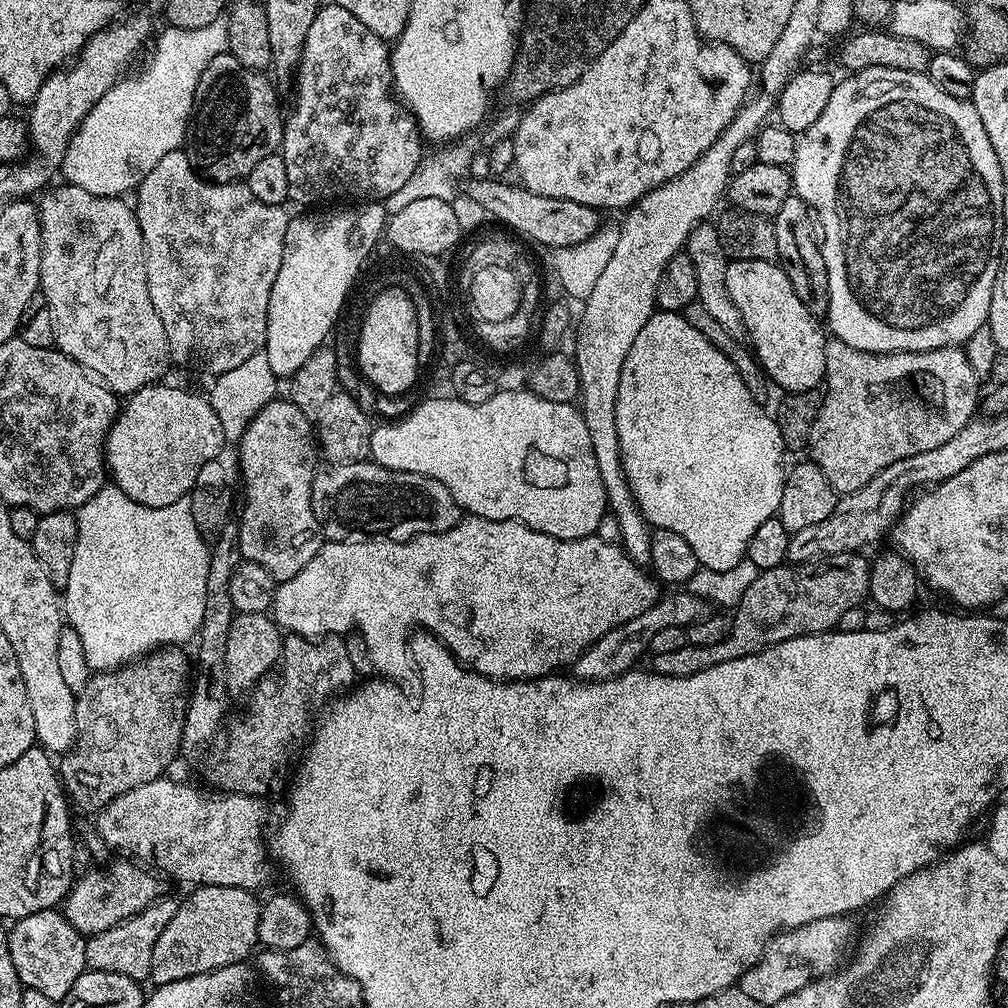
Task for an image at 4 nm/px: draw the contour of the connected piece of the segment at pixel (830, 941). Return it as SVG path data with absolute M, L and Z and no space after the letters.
M851 915L818 918L814 922L806 922L806 926L777 932L768 941L760 961L740 977L738 981L740 991L750 994L750 998L755 998L765 1006L775 1006L782 1002L782 998L802 990L802 986L832 975L845 963L853 947L852 920Z

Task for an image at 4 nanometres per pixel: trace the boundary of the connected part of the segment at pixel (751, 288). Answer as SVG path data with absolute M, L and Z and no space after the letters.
M729 260L726 290L730 290L730 298L734 298L738 314L742 314L752 351L776 387L785 393L819 389L824 384L826 370L826 332L821 321L802 306L798 294L794 294L794 286L790 286L790 278L786 278L779 263Z

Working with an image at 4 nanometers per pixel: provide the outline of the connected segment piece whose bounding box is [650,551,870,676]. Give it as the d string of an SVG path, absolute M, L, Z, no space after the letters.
M855 551L843 552L837 556L825 556L807 570L802 564L763 569L734 607L732 629L725 640L705 648L696 648L692 644L687 644L682 646L682 650L652 656L651 667L661 676L689 676L698 674L710 666L730 662L734 658L746 658L750 654L758 654L772 644L795 636L833 631L838 618L842 618L846 610L861 607L868 596L870 564L860 555L859 551Z

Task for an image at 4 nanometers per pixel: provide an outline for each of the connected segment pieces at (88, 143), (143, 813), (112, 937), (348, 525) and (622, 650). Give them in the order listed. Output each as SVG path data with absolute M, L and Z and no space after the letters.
M223 19L210 22L210 26L202 26L198 30L182 30L171 26L165 29L160 37L155 37L156 49L148 65L137 76L121 78L113 88L106 90L106 94L94 102L86 118L82 118L76 133L68 139L62 165L63 179L74 186L82 186L86 194L120 198L131 193L145 174L154 170L162 158L166 158L166 154L177 151L183 145L198 78L202 78L202 70L206 70L206 66L210 66L218 54L228 51L228 26Z
M161 778L142 786L134 786L134 790L126 790L126 794L114 798L105 808L95 813L99 839L125 857L140 862L153 860L158 867L172 872L174 879L185 880L188 886L209 884L260 890L271 878L273 864L266 844L264 848L264 823L268 820L265 801L259 796L243 796L237 792L203 796L198 789L188 784L168 779Z
M167 894L153 900L150 906L146 906L138 914L134 914L128 920L116 926L110 926L110 930L102 930L98 934L87 937L86 962L93 972L113 972L114 974L126 974L126 978L137 982L144 982L152 975L152 959L154 958L154 942L158 942L158 934L166 930L170 918L174 918L177 901L171 900Z
M367 459L348 463L329 463L317 471L312 487L314 514L320 523L325 541L383 538L385 540L409 540L422 534L450 530L462 519L460 503L450 494L442 482L426 474L410 474L402 470L390 470L386 466Z
M672 590L669 596L661 595L656 603L649 606L638 618L630 618L630 622L622 622L616 628L610 629L598 642L594 642L570 665L570 672L575 679L583 680L609 680L620 676L623 672L631 672L637 667L636 659L643 652L650 649L650 641L666 626L678 626L685 630L694 622L702 622L702 618L710 615L710 604L702 597L696 597L687 590Z

